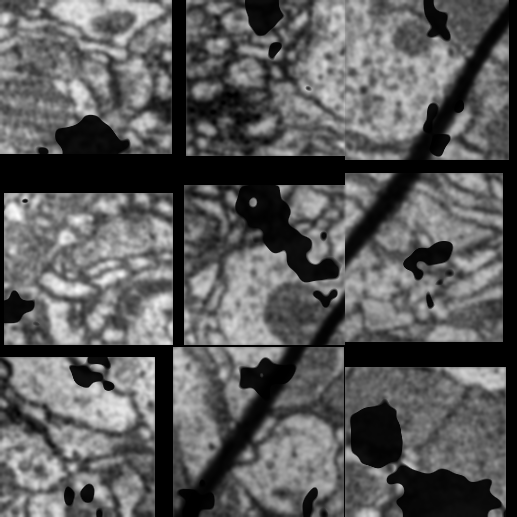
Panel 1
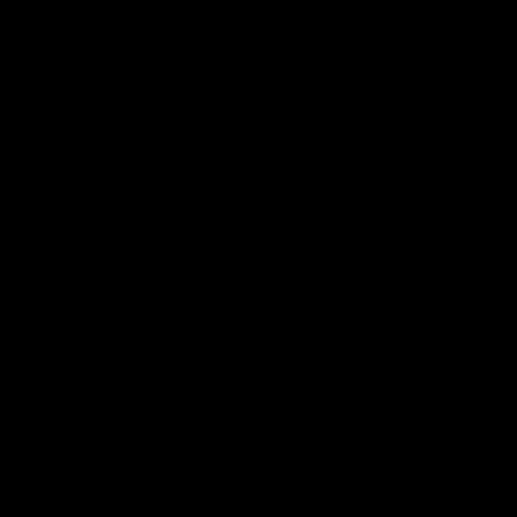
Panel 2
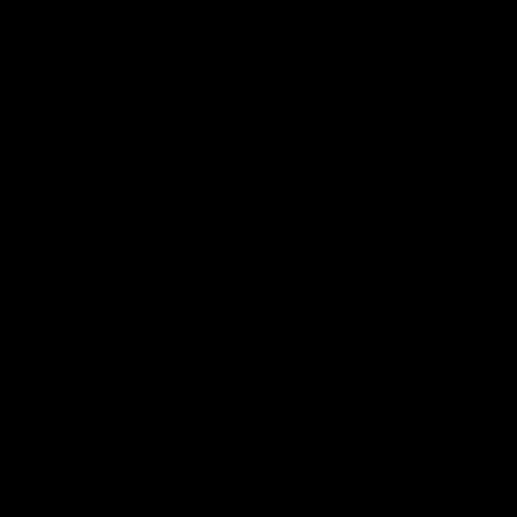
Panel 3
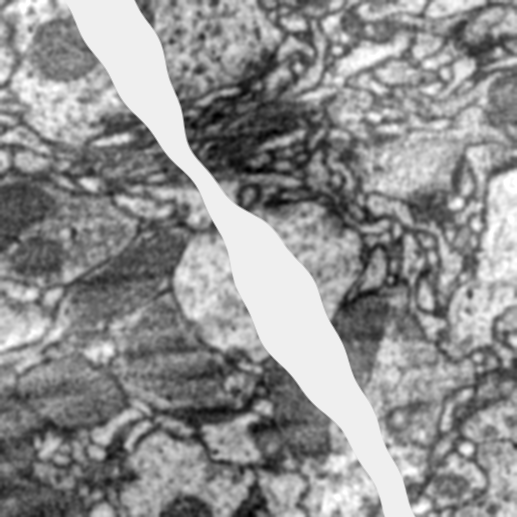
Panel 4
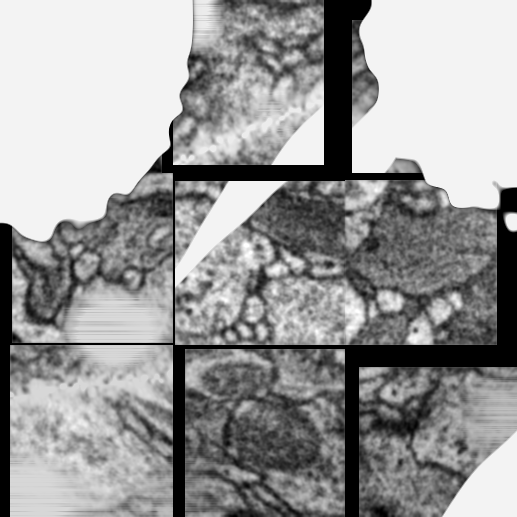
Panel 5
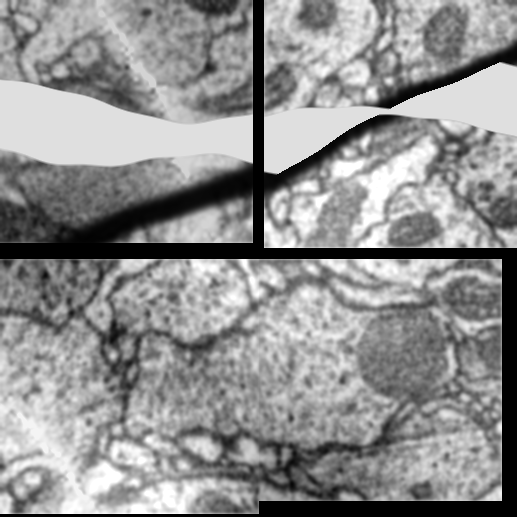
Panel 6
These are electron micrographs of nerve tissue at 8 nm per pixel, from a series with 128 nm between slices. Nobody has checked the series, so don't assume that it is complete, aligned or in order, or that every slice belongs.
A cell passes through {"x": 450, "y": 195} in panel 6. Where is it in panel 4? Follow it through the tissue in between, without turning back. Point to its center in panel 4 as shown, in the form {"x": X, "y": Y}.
{"x": 456, "y": 481}

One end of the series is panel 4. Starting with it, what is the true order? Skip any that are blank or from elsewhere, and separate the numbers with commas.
4, 1, 5, 6

